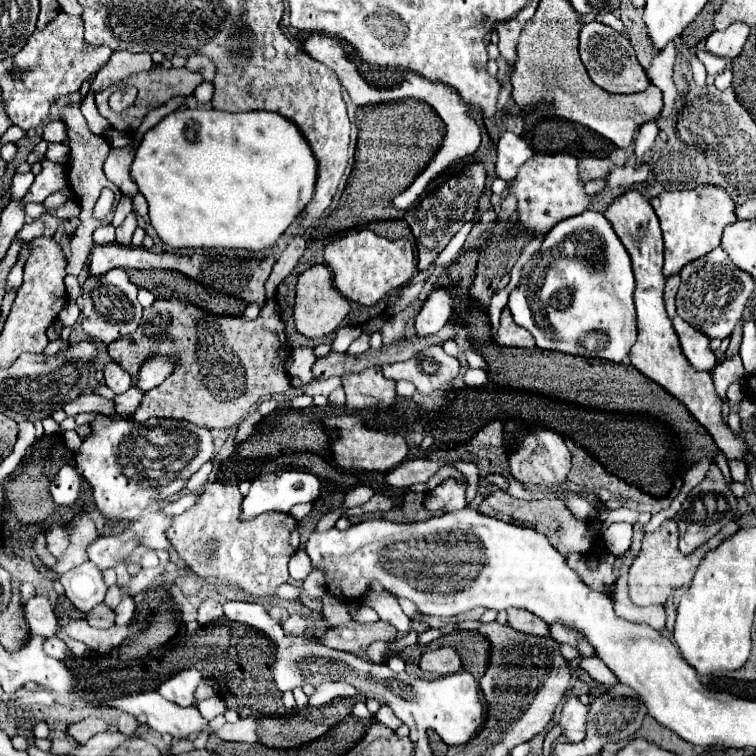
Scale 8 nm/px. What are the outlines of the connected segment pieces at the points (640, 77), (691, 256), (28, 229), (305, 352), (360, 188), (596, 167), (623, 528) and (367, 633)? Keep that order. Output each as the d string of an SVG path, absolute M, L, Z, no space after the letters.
M590 22L580 30L580 58L594 84L612 94L636 94L650 86L650 80L636 60L632 44L606 24Z
M700 184L692 190L662 192L650 200L664 234L664 276L678 274L690 260L696 260L720 246L726 224L736 222L736 204L728 192L714 184Z
M34 220L32 224L24 224L24 228L18 232L18 240L20 242L30 242L34 238L38 238L42 234L44 226L40 224L40 220Z
M300 346L300 348L294 348L288 356L288 374L290 376L298 376L303 383L312 382L315 380L313 374L310 371L312 364L316 362L316 354L312 348L306 348L306 346Z
M402 100L358 108L356 120L360 134L354 170L346 190L342 192L338 208L320 220L318 230L312 234L314 238L326 238L334 232L364 226L372 220L400 220L406 210L394 208L392 198L404 192L420 176L420 172L440 150L446 134L446 126L440 116L420 100Z
M582 158L580 160L580 176L582 180L596 180L604 178L612 168L608 158Z
M610 524L604 530L602 540L608 552L612 552L614 556L622 556L630 548L630 536L632 536L630 524Z
M378 620L374 624L362 624L362 622L350 622L346 626L336 626L330 628L322 634L322 644L334 650L344 650L356 656L362 656L364 650L368 648L368 644L372 644L374 640L384 640L390 642L396 638L396 628Z

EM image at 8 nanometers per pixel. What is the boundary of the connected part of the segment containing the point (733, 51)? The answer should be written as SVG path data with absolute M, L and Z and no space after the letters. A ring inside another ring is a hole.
M734 22L724 32L714 30L706 40L706 50L720 58L736 58L742 52L748 34L750 34L750 26L742 22Z

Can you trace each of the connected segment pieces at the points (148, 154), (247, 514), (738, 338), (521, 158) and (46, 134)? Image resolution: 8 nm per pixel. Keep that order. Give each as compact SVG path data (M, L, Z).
M186 108L164 116L160 124L144 134L132 164L132 178L148 200L150 222L158 238L174 252L186 248L236 248L256 252L276 246L278 238L312 202L318 160L300 126L276 112Z
M282 470L282 472L270 472L264 476L258 476L252 480L250 492L244 498L242 504L242 516L244 518L256 518L264 512L284 512L288 514L294 504L302 502L314 502L318 500L322 490L322 480L310 472L304 470Z
M743 319L736 324L733 333L730 336L730 344L726 351L726 357L731 357L739 352L739 348L742 342L742 336L743 336Z
M504 132L498 140L498 160L496 160L496 176L502 180L514 180L518 168L532 156L530 146L516 134Z
M52 120L44 126L42 138L48 142L62 142L66 138L66 126L60 120Z

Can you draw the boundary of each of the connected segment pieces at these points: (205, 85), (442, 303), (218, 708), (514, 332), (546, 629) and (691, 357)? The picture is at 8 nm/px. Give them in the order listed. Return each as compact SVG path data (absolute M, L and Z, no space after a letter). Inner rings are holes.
M202 82L202 84L196 88L194 98L196 98L198 102L208 104L208 102L212 100L212 94L214 94L214 86L212 86L212 82Z
M454 288L434 290L428 296L420 314L414 320L418 336L432 336L450 320L450 316L452 316L452 298L454 298Z
M214 696L198 703L197 708L205 719L212 720L225 712L225 703L219 696Z
M508 308L502 310L500 316L500 326L498 326L498 344L502 346L518 346L518 348L536 348L534 336L526 330L516 326L516 322L512 320L512 314L508 312Z
M508 608L508 622L514 630L520 630L524 634L532 634L532 636L550 636L550 626L540 620L538 616L534 616L528 610L520 610L520 608Z
M678 316L672 322L674 322L674 330L678 334L682 352L686 356L686 360L690 362L690 366L696 368L696 370L710 372L712 366L716 366L716 356L714 356L714 352L708 346L710 344L708 336L704 336L700 330L692 328L690 324L686 324Z

